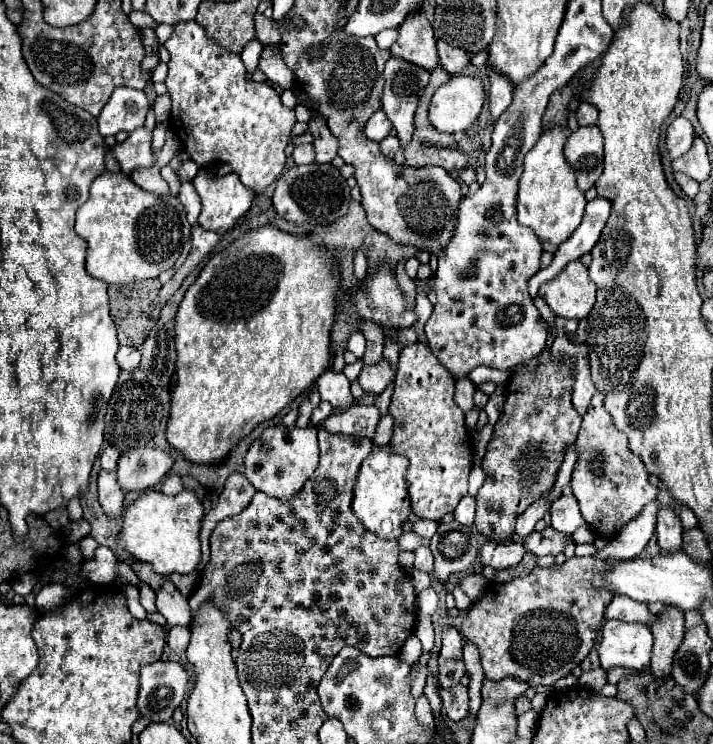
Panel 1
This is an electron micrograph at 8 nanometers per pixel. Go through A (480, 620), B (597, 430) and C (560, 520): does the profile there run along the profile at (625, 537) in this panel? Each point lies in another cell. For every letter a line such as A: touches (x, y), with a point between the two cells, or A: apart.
A: touches (601, 558)
B: touches (634, 516)
C: apart

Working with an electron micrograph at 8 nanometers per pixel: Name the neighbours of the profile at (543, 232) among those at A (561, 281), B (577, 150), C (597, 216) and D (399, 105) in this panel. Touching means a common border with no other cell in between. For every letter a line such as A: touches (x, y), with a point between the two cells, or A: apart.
A: apart
B: touches (570, 166)
C: touches (578, 226)
D: apart

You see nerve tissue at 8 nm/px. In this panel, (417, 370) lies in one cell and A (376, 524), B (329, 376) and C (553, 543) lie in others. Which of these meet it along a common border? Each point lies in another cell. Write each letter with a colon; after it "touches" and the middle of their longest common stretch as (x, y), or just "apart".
A: touches (406, 474)
B: apart
C: apart

